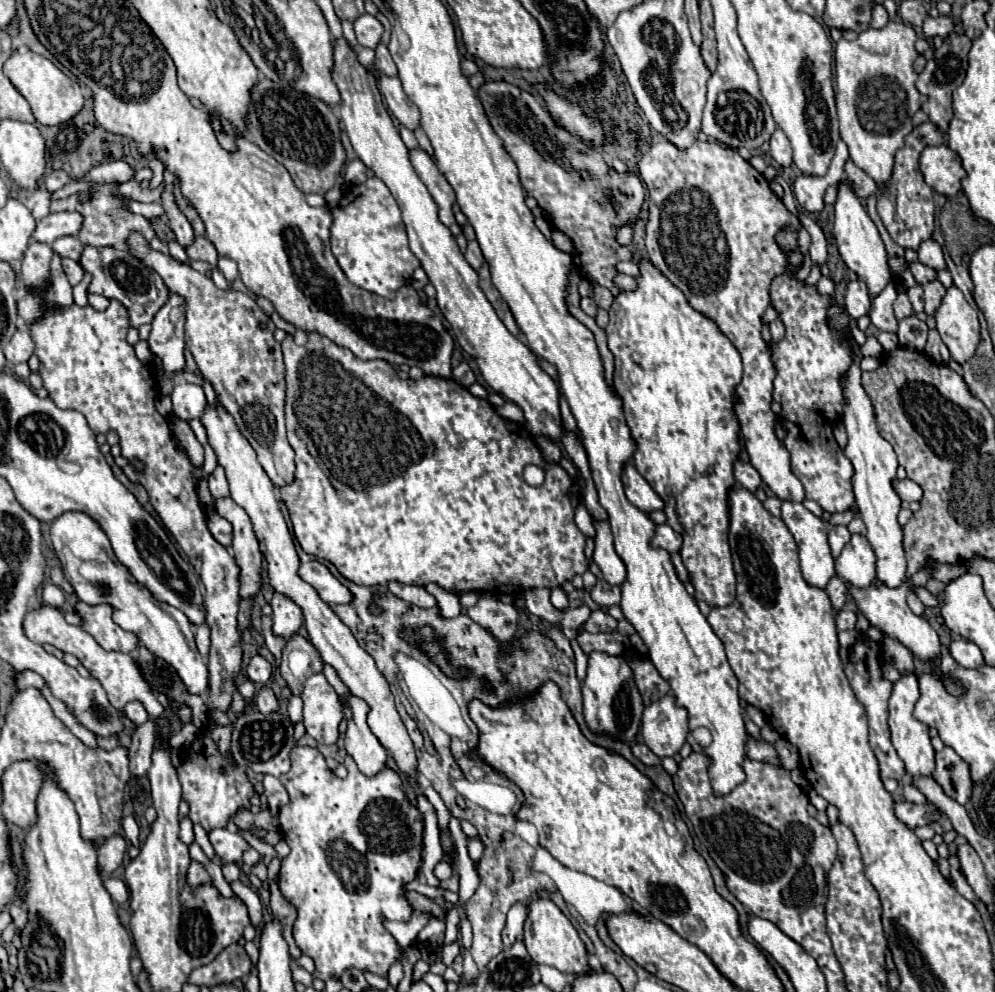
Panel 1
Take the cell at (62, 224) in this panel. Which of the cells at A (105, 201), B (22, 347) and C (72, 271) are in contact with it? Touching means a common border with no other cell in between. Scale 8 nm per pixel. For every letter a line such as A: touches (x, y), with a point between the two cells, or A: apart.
A: touches (72, 210)
B: apart
C: apart

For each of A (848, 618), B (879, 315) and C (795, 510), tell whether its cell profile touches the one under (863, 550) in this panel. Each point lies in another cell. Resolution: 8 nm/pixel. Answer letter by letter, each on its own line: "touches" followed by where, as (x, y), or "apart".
A: apart
B: apart
C: touches (834, 567)

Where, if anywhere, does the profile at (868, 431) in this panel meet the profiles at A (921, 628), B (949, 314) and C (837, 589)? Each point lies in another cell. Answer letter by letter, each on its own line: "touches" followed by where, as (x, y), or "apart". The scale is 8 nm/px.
A: touches (893, 587)
B: apart
C: apart

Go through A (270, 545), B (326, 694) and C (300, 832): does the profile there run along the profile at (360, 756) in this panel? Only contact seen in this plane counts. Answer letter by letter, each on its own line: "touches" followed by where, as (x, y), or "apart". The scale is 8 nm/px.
A: touches (367, 722)
B: touches (342, 709)
C: touches (361, 771)

